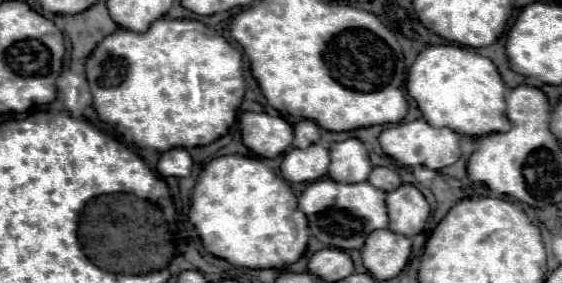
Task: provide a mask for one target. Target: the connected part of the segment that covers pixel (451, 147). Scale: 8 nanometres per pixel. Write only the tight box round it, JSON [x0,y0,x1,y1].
[380,118,462,170]

